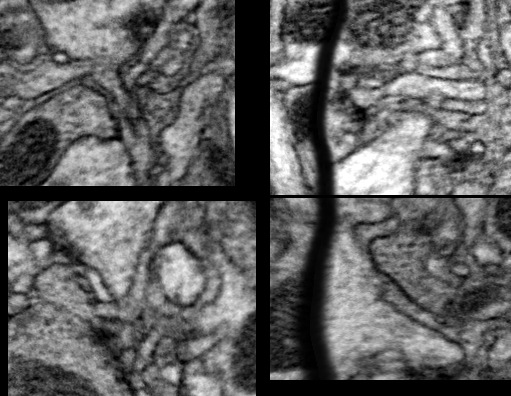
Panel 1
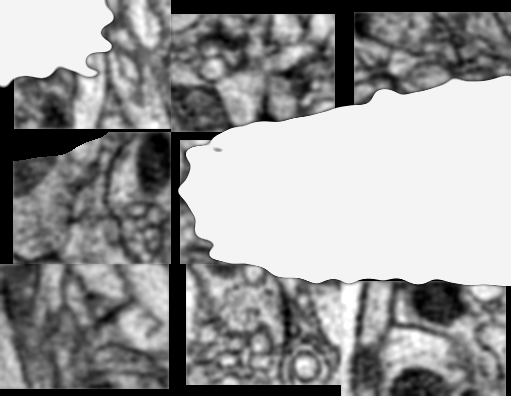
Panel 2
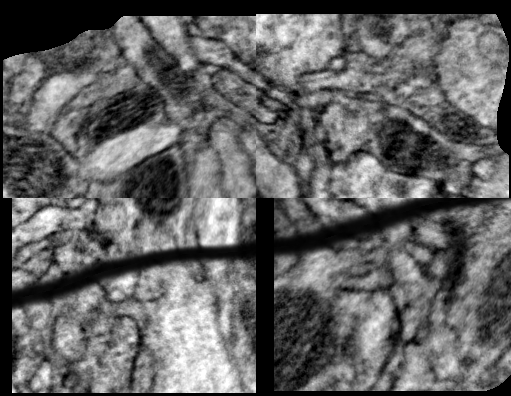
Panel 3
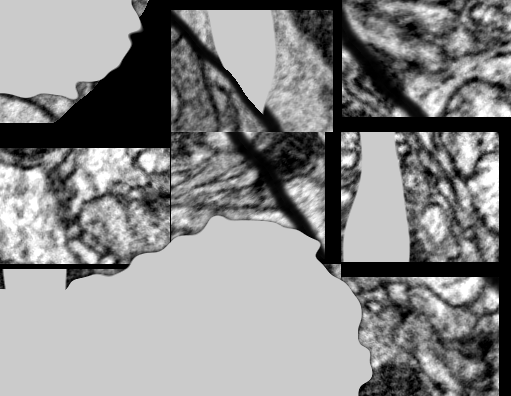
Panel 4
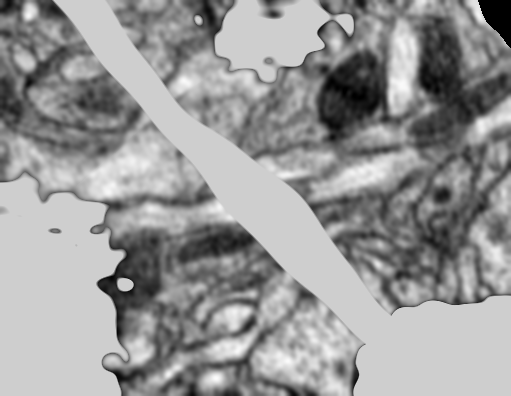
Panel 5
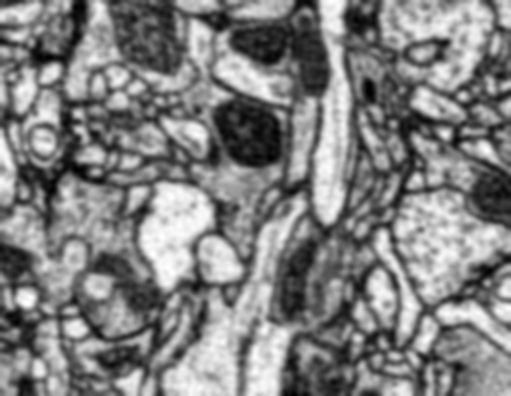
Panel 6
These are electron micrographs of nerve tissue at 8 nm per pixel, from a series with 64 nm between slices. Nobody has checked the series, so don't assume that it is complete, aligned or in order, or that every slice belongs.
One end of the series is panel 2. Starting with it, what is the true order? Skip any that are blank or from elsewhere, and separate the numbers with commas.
2, 6, 5, 3, 1, 4

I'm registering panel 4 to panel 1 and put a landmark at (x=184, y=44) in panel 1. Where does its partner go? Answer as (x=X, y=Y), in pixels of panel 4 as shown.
(x=485, y=17)

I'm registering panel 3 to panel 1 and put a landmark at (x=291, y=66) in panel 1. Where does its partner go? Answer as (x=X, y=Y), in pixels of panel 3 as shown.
(x=166, y=129)

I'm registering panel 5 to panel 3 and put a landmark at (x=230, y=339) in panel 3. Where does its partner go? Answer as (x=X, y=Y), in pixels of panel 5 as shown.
(x=136, y=209)

